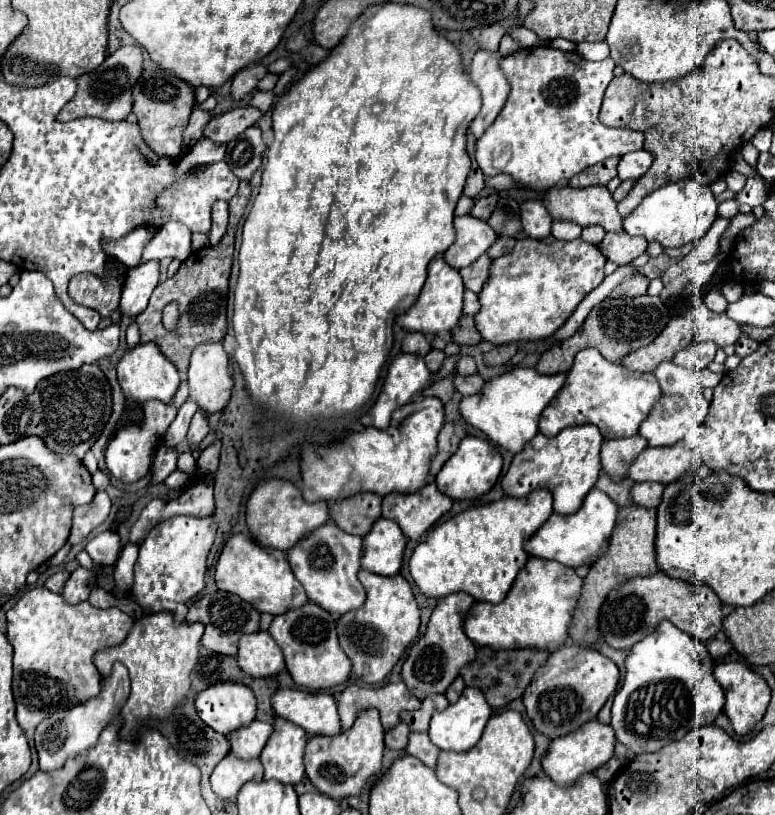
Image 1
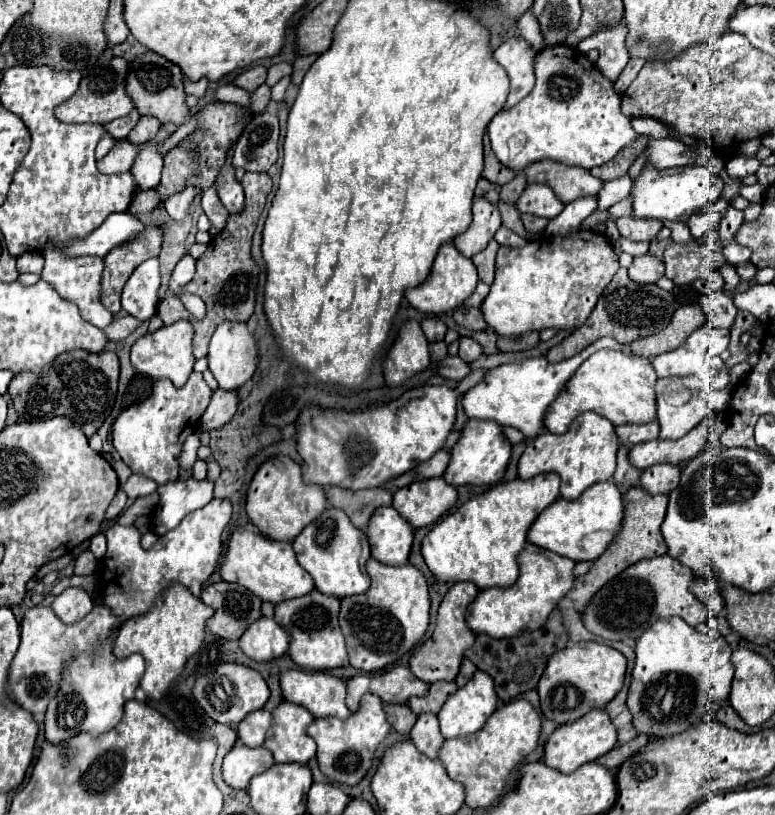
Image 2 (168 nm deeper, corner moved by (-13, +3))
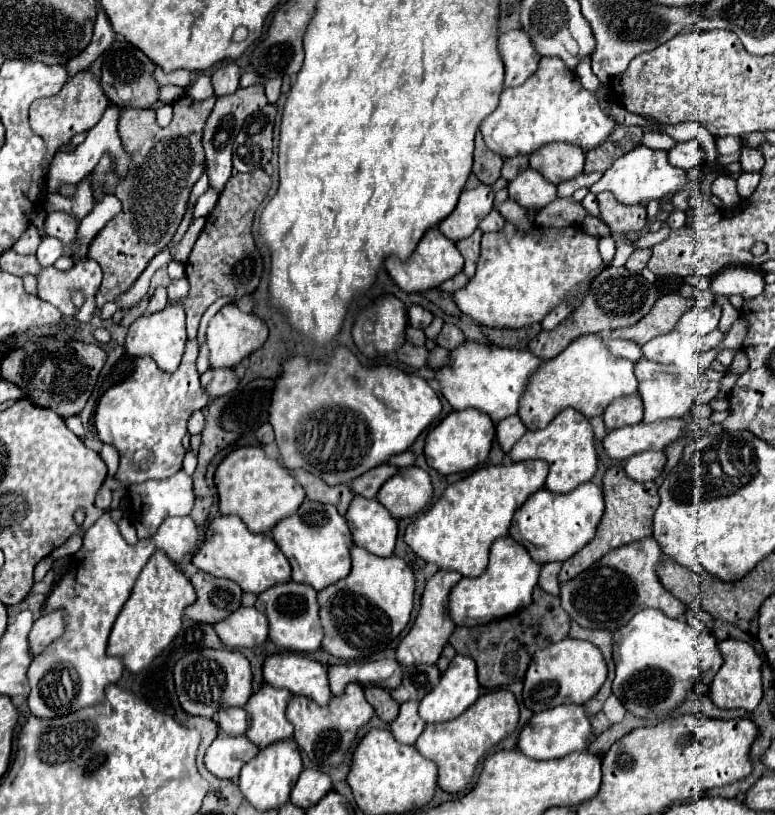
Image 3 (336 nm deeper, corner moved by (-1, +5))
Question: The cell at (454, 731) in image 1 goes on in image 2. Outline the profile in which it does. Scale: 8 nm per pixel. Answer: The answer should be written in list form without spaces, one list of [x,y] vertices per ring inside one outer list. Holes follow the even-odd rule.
[[[476,671],[474,677],[460,687],[440,709],[438,713],[438,721],[440,721],[440,731],[444,735],[444,739],[456,739],[456,737],[470,737],[474,733],[478,733],[488,717],[498,709],[498,695],[494,691],[494,681],[488,673],[484,671]]]

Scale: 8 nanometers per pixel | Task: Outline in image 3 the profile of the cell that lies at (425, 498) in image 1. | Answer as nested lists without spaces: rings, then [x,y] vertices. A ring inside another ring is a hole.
[[[416,465],[404,467],[398,471],[398,475],[392,475],[376,495],[376,499],[396,519],[414,517],[428,505],[430,497],[432,497],[430,475]]]

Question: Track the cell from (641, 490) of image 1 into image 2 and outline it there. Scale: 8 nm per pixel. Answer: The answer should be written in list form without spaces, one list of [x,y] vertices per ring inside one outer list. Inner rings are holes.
[[[654,465],[646,471],[642,471],[640,475],[640,485],[652,493],[652,495],[668,495],[670,491],[674,491],[680,483],[680,467],[676,465]]]

